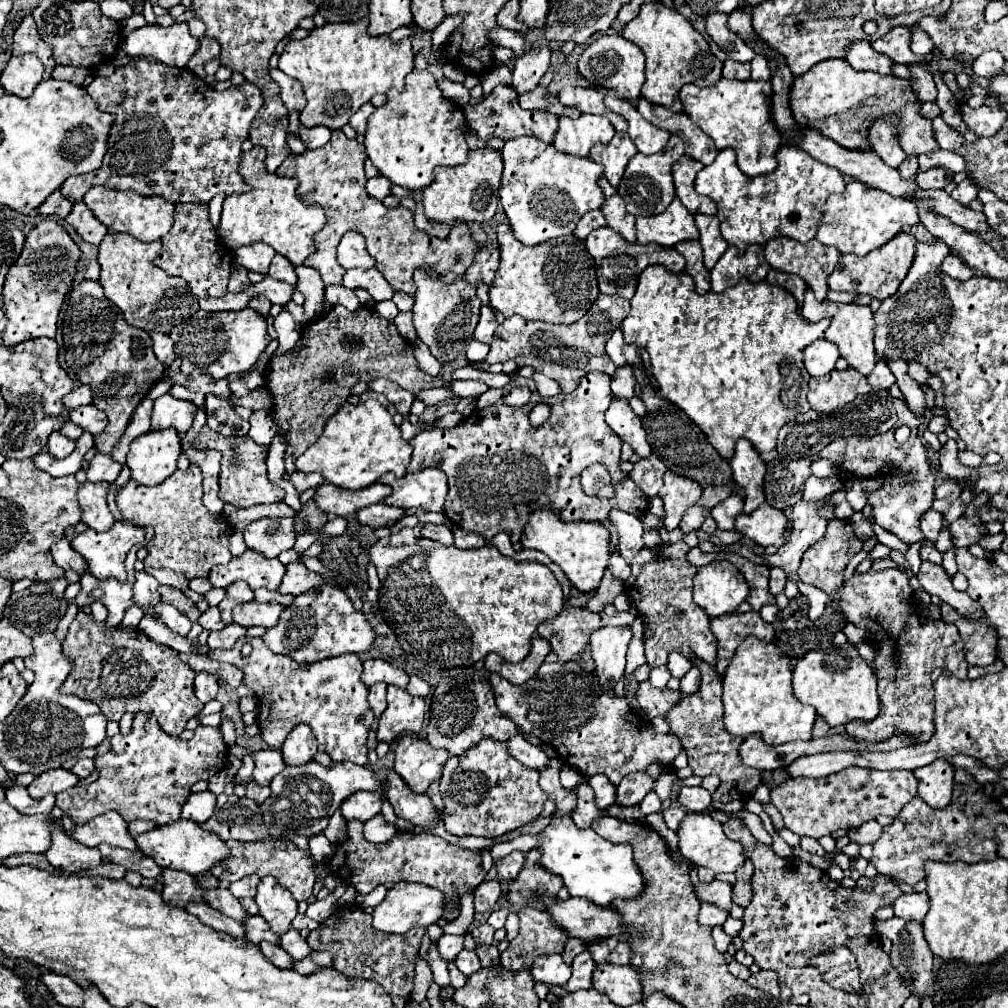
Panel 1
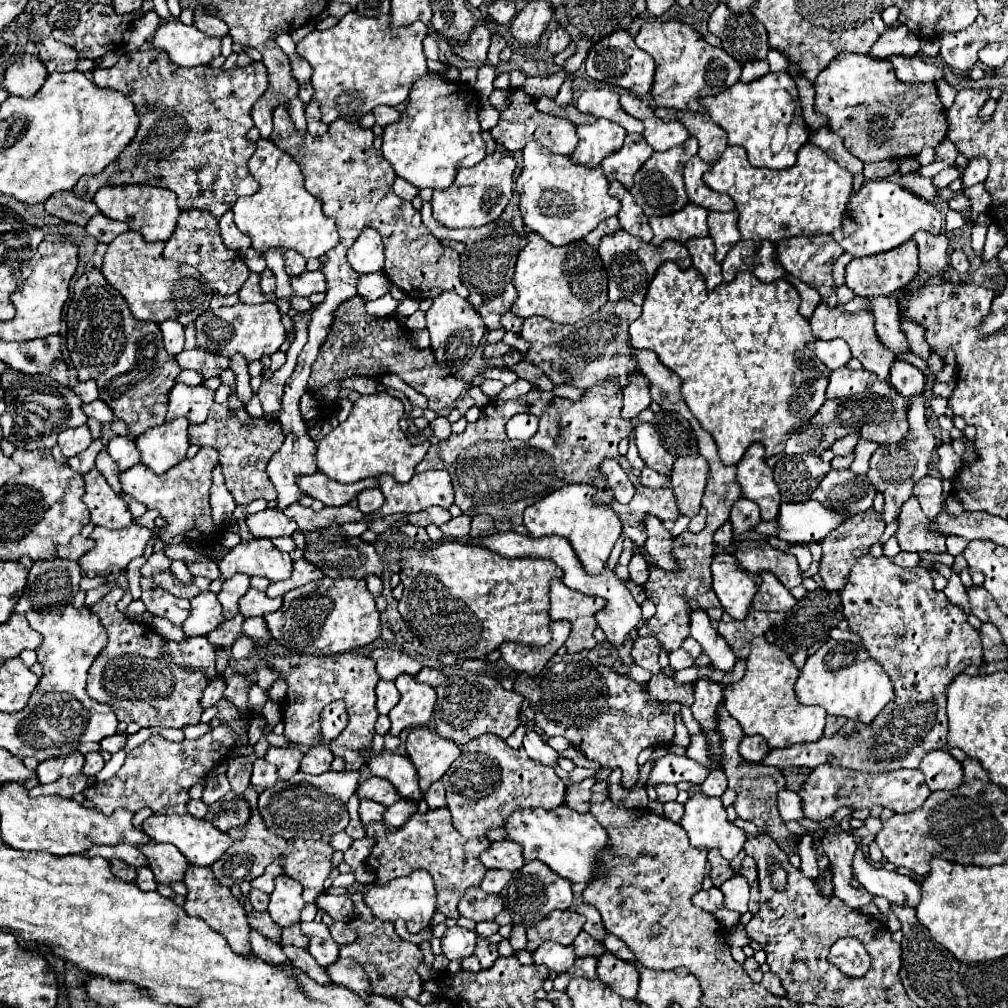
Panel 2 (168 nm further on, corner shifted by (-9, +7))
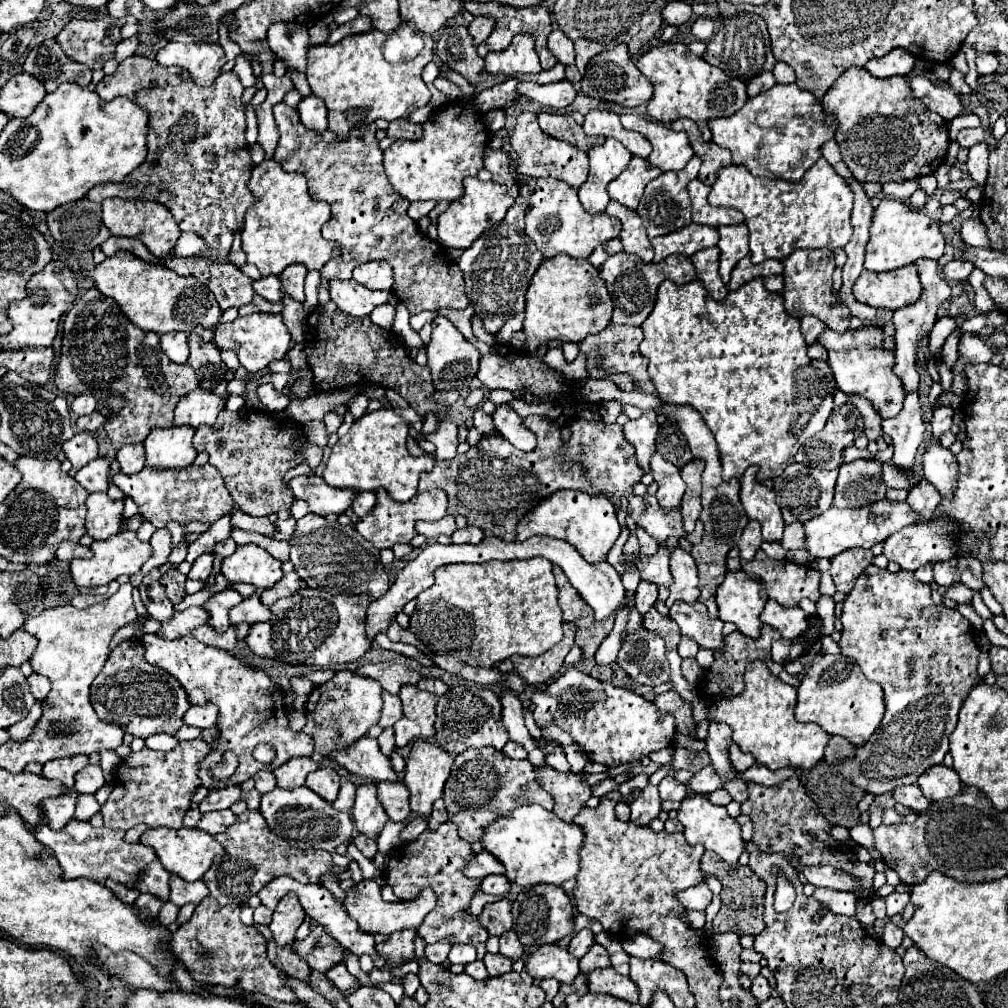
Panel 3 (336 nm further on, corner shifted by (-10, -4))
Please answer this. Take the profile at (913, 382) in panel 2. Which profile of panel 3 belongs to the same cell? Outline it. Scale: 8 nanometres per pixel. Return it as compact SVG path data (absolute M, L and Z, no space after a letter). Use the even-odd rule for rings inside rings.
M917 392L905 396L903 410L897 418L883 420L883 432L891 436L893 446L895 446L891 464L899 466L901 470L911 470L917 448L925 434L925 422L921 418L921 406L919 406Z

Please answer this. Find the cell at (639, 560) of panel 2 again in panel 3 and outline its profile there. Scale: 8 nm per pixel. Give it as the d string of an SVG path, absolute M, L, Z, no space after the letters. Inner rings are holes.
M641 582L639 584L639 588L637 588L637 592L635 592L635 608L637 608L637 612L639 614L647 614L649 610L651 610L651 606L655 604L655 600L657 600L657 586L655 584L651 584L651 582Z

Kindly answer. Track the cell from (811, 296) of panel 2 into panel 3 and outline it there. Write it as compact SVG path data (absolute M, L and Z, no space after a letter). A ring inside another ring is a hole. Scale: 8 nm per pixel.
M807 316L807 318L801 320L801 332L803 332L807 344L817 342L817 338L819 338L819 334L821 334L823 330L825 330L825 326L821 326L819 318L811 318L811 316Z

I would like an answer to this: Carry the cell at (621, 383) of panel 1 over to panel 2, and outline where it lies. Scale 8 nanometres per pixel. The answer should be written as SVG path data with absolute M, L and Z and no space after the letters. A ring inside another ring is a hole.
M640 371L632 375L632 383L628 383L628 387L622 387L622 401L624 401L622 417L624 419L638 417L638 413L652 403L648 391L648 377L642 375Z

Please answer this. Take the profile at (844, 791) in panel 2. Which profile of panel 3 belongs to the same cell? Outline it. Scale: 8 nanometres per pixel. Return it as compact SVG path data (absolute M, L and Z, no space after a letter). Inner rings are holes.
M913 784L913 786L903 786L903 788L895 788L895 790L893 790L893 796L895 796L895 800L897 800L901 806L909 808L909 810L915 812L915 814L927 810L927 806L929 806L929 800L921 794L921 788L919 788L917 784Z

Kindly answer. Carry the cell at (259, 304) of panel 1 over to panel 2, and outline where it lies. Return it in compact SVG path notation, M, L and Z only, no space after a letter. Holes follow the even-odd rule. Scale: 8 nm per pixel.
M264 269L260 277L262 277L262 279L260 279L260 289L264 291L264 295L274 293L274 291L276 291L276 285L274 285L274 275L272 275L272 271L270 271L270 269Z

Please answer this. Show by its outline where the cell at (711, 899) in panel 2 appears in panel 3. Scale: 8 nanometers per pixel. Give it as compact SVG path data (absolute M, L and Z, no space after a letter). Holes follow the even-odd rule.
M701 882L701 884L697 884L697 886L689 888L689 890L681 890L681 894L677 894L683 908L701 910L701 912L709 906L711 896L713 894L711 894L711 890L709 890L709 886L705 882Z

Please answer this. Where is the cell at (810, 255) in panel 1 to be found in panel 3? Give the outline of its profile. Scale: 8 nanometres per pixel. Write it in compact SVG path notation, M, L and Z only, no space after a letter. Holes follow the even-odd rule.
M821 248L821 250L795 250L789 258L785 258L783 266L785 266L785 270L783 270L783 282L785 282L783 300L785 300L787 314L791 314L799 320L803 316L815 316L827 328L831 328L833 332L839 332L839 334L847 332L851 312L847 308L837 308L839 296L835 294L833 280L831 280L831 274L835 270L833 252L827 250L827 248Z

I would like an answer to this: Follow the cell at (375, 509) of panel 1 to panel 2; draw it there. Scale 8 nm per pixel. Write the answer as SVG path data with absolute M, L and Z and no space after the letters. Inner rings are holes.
M378 487L374 489L366 489L358 495L358 509L366 515L372 515L374 511L378 511L384 505L384 495Z

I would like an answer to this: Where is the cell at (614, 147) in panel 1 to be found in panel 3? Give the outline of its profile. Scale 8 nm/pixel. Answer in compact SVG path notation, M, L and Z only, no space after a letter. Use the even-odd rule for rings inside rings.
M635 156L627 164L627 168L613 182L609 182L609 186L607 186L609 196L611 196L611 200L635 210L639 206L645 186L659 174L661 174L661 170L653 168L647 160Z

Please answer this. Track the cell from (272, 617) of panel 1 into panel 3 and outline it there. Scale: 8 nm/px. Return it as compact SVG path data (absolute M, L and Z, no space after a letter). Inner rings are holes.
M253 594L239 602L233 610L229 610L229 620L231 624L245 622L245 624L255 624L255 622L267 622L269 618L269 608L265 608L259 600L259 594Z

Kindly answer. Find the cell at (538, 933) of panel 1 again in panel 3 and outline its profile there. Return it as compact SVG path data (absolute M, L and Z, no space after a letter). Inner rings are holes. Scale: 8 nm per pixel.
M581 930L569 944L569 952L575 956L575 958L583 958L587 954L587 950L591 948L593 944L593 932L591 930Z

